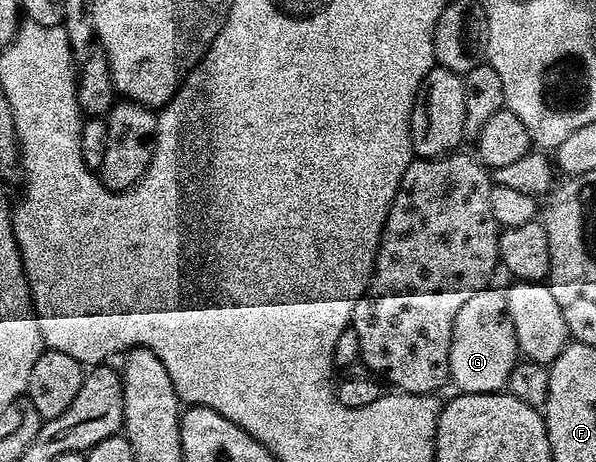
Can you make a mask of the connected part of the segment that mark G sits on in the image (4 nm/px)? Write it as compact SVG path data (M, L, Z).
M487 286L467 302L463 310L455 314L455 326L449 351L449 378L458 384L462 393L499 392L509 383L511 370L519 362L515 330L507 310L507 298L499 287Z

